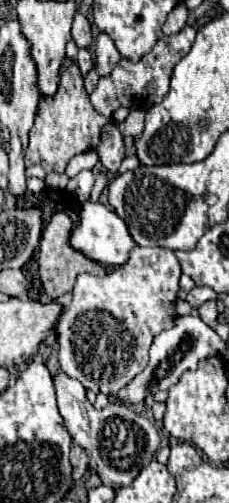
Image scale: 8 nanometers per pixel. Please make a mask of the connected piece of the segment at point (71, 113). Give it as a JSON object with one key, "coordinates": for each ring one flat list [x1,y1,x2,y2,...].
{"coordinates":[[66,57,62,67,60,67,58,91,52,97,42,95,38,101,38,113,36,113,34,127,30,129,30,145,28,145,26,157,24,157,26,167,40,163,48,171,62,173,74,155,84,153,92,147,98,149,100,133,102,133,102,127,106,127,106,125,118,127,118,131,122,133,122,139,124,139,124,155,132,157,134,155,134,137,138,137,142,133,142,127,144,127,144,111,134,107,124,121,116,121,114,117,100,115,90,103,90,97,84,89,82,73,80,73,78,65]]}

